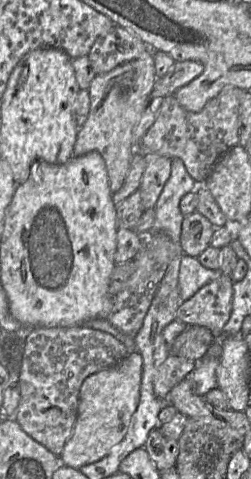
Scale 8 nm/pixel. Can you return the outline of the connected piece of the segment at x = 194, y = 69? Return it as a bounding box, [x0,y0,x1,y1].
[151,60,203,97]

